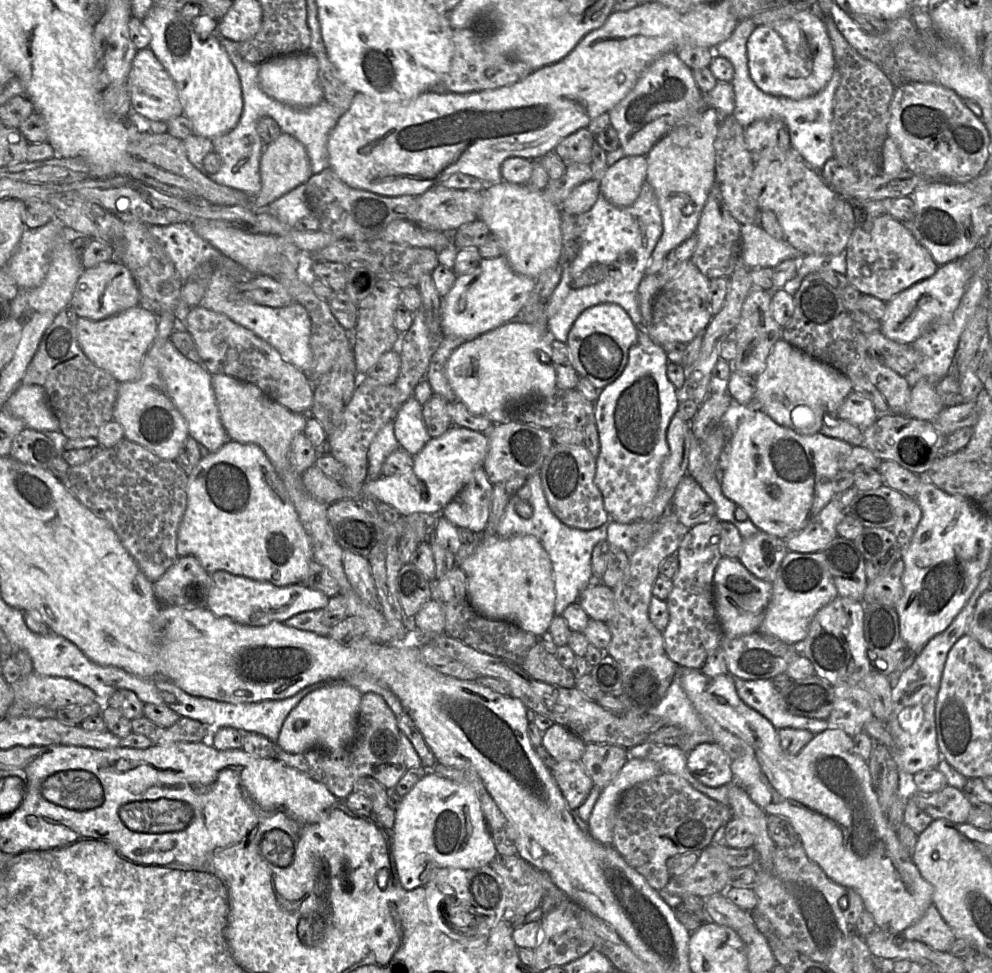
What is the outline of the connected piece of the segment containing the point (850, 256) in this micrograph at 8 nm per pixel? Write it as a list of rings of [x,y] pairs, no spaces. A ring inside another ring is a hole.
[[[880,215],[857,225],[846,249],[846,278],[862,294],[889,302],[913,284],[930,278],[939,265],[914,237],[905,223],[890,215]]]

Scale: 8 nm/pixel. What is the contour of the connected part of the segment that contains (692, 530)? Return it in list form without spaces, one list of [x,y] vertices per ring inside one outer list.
[[[714,516],[688,528],[675,552],[677,567],[670,578],[671,591],[666,599],[667,625],[661,633],[665,652],[680,668],[700,670],[707,656],[721,644],[723,635],[712,587],[714,570],[721,555],[718,542],[719,520]]]

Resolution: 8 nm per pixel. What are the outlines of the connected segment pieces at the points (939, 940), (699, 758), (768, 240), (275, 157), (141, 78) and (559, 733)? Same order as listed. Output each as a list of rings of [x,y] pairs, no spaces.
[[[931,905],[917,922],[902,932],[902,935],[907,940],[925,943],[941,952],[949,952],[957,940],[935,905]]]
[[[700,743],[687,753],[687,767],[702,784],[718,788],[734,782],[729,755],[716,743]]]
[[[759,224],[741,225],[740,262],[749,269],[774,268],[787,259],[801,259],[800,252],[785,239],[777,240]]]
[[[281,133],[272,143],[266,145],[260,158],[261,189],[254,197],[255,210],[268,206],[293,188],[305,184],[311,176],[309,158],[305,147],[293,136]]]
[[[149,48],[137,50],[127,77],[127,86],[132,110],[145,119],[166,123],[171,118],[183,115],[174,81]]]
[[[553,723],[541,734],[541,745],[555,760],[550,769],[551,775],[569,809],[577,809],[594,786],[579,763],[585,743],[570,729],[558,723]]]

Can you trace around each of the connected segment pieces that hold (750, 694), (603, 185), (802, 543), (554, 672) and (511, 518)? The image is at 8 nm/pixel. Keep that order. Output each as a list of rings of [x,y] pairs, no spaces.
[[[733,677],[733,681],[743,702],[767,718],[777,730],[802,729],[815,735],[829,729],[826,720],[808,719],[790,713],[772,680],[743,680]]]
[[[624,156],[608,166],[600,180],[600,193],[614,206],[628,207],[638,198],[646,174],[645,156]]]
[[[838,495],[826,504],[798,531],[787,535],[783,541],[788,550],[816,553],[833,538],[839,536],[836,527],[846,515],[838,503]]]
[[[536,637],[536,643],[534,645],[530,645],[530,648],[525,653],[520,667],[531,677],[536,680],[553,684],[556,686],[573,688],[575,685],[574,676],[572,672],[564,667],[556,658],[556,656],[548,651],[546,651],[538,642],[538,637]]]
[[[539,474],[528,476],[524,485],[516,493],[517,499],[528,502],[532,507],[532,516],[524,518],[515,509],[515,503],[506,506],[497,529],[497,536],[509,538],[514,535],[535,536],[549,556],[551,576],[554,585],[553,612],[559,615],[566,602],[572,601],[577,588],[588,580],[591,571],[591,555],[594,547],[607,538],[607,525],[591,530],[581,530],[563,524],[551,511],[545,497]]]

